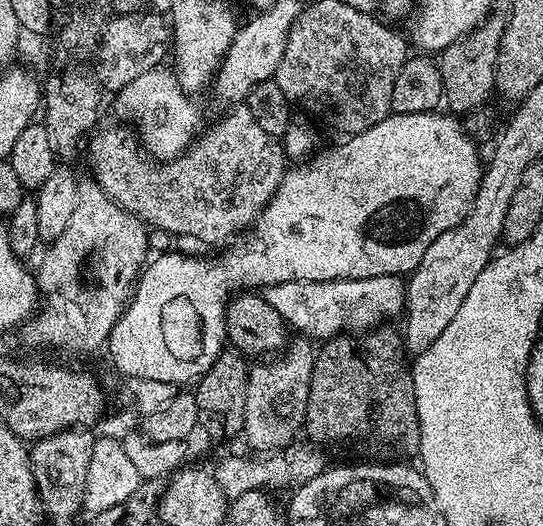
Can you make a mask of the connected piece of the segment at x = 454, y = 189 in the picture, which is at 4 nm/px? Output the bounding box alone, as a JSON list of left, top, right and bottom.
[106,110,482,386]

